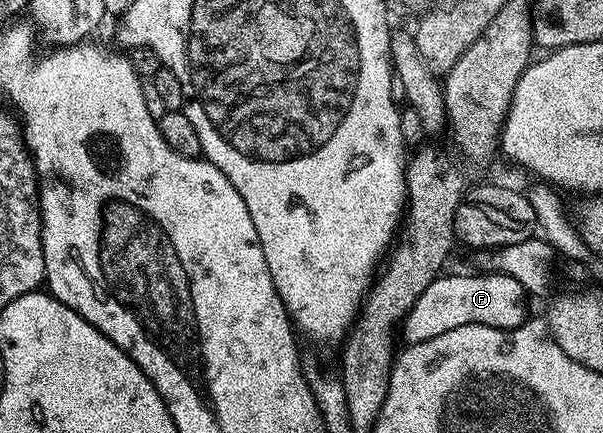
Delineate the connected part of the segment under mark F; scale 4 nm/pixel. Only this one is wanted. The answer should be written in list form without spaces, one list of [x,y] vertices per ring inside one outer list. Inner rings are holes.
[[[484,271],[480,275],[444,273],[424,289],[424,293],[403,319],[400,333],[401,336],[404,335],[407,344],[413,345],[470,324],[510,330],[526,321],[526,302],[528,296],[523,286],[515,278],[502,272]]]

